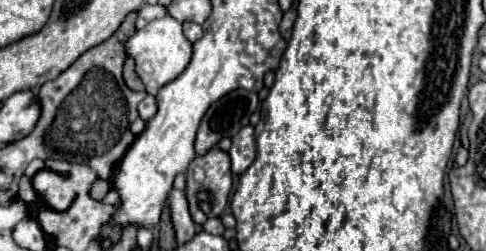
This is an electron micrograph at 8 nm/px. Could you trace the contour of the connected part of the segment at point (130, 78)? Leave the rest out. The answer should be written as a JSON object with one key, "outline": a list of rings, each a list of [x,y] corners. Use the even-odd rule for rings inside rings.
{"outline":[[[127,58],[127,60],[125,60],[125,70],[123,70],[123,74],[125,74],[125,84],[127,84],[131,90],[143,90],[143,88],[145,88],[143,82],[139,80],[137,72],[135,72],[135,60],[133,60],[133,58]]]}

